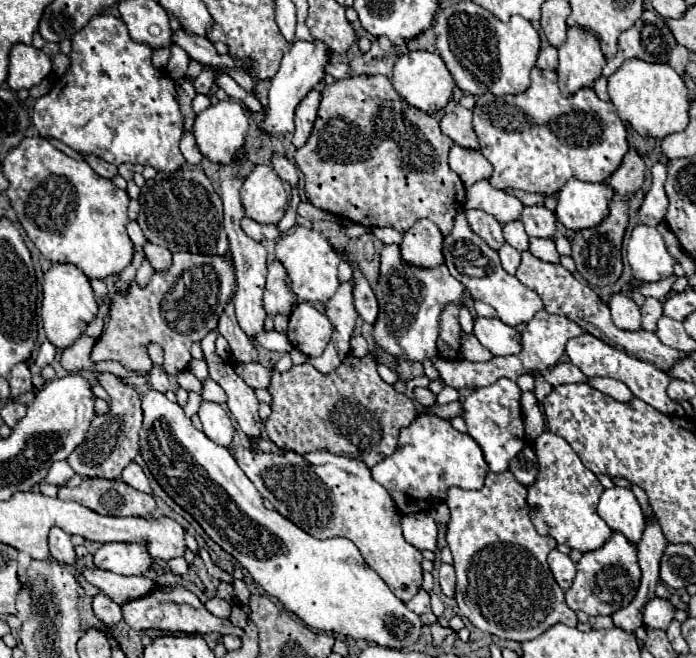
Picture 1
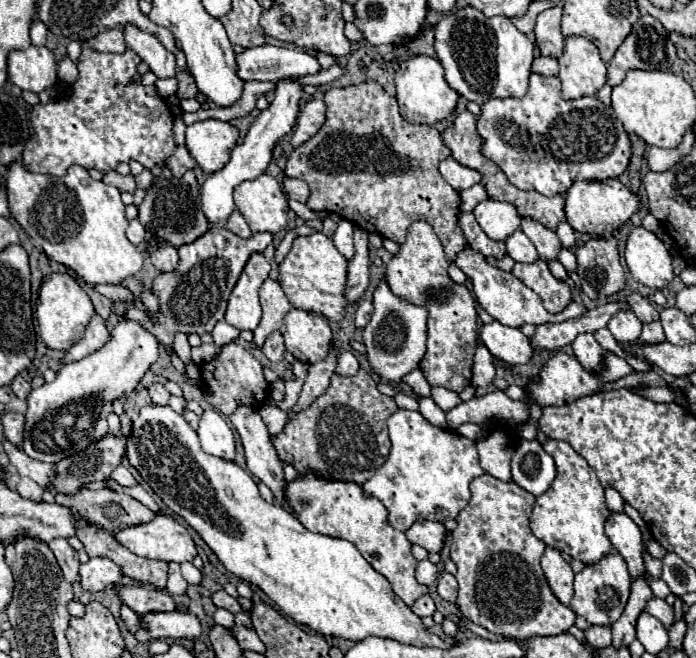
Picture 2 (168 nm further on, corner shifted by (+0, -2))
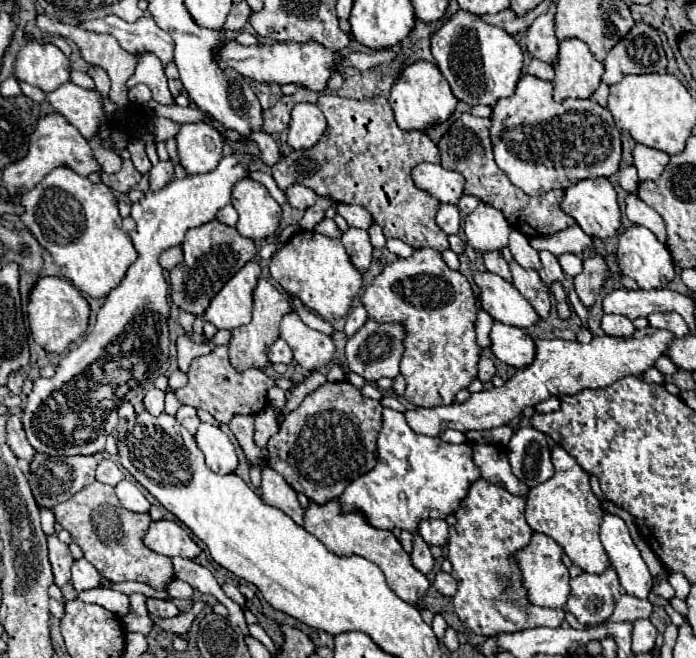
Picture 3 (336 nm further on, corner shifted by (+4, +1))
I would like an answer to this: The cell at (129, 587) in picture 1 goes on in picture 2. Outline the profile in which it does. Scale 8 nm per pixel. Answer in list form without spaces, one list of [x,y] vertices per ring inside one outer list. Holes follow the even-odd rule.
[[[130,586],[130,588],[116,588],[120,600],[130,606],[138,614],[150,614],[150,612],[172,612],[176,610],[176,604],[172,596],[166,590],[146,588],[146,586]]]

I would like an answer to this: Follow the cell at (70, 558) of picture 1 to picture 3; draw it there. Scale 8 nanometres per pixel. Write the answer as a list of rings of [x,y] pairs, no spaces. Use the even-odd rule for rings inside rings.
[[[56,535],[48,537],[48,551],[50,551],[50,563],[54,571],[54,583],[62,587],[64,583],[70,581],[70,569],[72,569],[72,555],[66,543],[62,543]]]

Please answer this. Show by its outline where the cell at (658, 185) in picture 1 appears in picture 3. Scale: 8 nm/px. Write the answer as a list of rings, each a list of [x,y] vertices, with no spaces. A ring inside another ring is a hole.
[[[598,177],[598,179],[584,179],[578,181],[574,185],[570,185],[564,191],[564,199],[562,199],[562,211],[566,215],[570,215],[580,229],[590,235],[590,237],[598,237],[598,239],[606,239],[612,237],[618,227],[620,227],[620,205],[618,205],[618,195],[612,187],[612,183],[606,177]]]

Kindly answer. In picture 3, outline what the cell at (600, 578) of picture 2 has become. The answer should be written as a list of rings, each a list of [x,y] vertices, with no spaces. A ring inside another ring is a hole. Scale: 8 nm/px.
[[[612,565],[600,575],[580,573],[572,577],[570,589],[566,611],[570,611],[584,625],[606,621],[622,595],[622,585]]]

